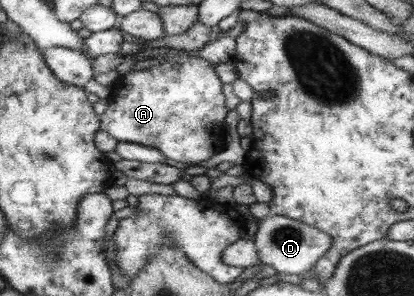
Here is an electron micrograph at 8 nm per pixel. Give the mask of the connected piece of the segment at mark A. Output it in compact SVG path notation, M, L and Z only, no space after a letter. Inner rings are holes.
M184 50L181 54L170 56L160 55L158 59L166 61L140 71L132 71L124 78L118 77L115 80L114 96L107 99L108 109L100 115L100 128L119 142L151 146L158 148L166 158L176 162L185 162L190 166L200 165L203 160L212 158L224 147L225 118L229 110L222 93L223 82L212 67L215 64L199 56L193 56L189 51Z

